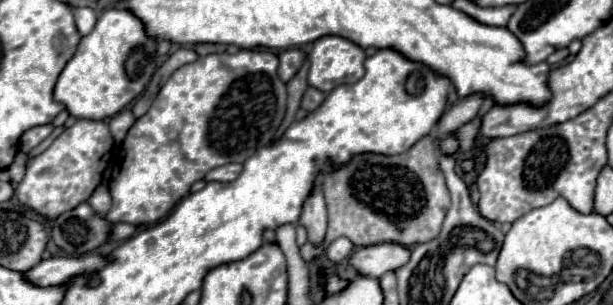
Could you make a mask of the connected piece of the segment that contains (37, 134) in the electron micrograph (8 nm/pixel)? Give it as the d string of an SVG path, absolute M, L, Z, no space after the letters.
M47 123L47 125L39 125L39 127L31 127L29 131L25 131L19 139L19 149L29 153L33 147L37 147L49 133L53 131L53 125Z

